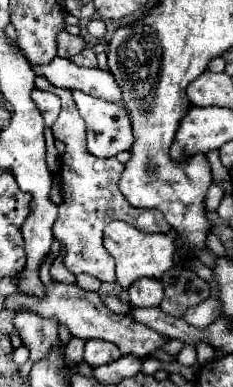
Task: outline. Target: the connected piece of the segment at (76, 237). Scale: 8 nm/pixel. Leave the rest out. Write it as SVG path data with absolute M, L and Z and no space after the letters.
M35 78L35 88L53 92L61 98L61 114L57 122L51 126L53 136L65 142L67 150L61 156L61 186L63 186L63 204L59 206L59 216L53 224L53 234L57 242L63 246L63 264L67 270L77 274L91 274L101 282L115 282L115 264L107 260L107 250L103 248L103 228L113 220L123 220L141 232L163 232L167 234L171 228L159 210L151 210L151 222L143 222L143 216L149 216L149 210L133 208L119 190L119 176L123 164L117 158L101 160L91 156L85 148L85 126L83 118L77 112L77 106L67 90L53 90L45 78Z

